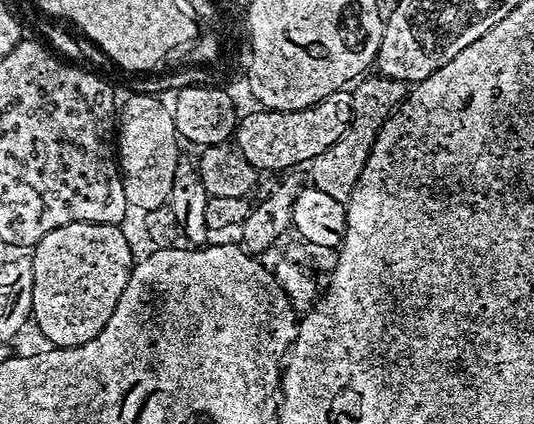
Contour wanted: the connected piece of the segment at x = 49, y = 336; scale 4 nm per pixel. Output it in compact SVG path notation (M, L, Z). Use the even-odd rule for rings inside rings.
M68 223L59 229L51 229L37 246L32 248L33 272L33 314L32 322L37 322L46 344L53 347L81 347L91 341L107 325L111 313L115 313L117 298L129 280L133 271L135 254L122 228L115 223Z

